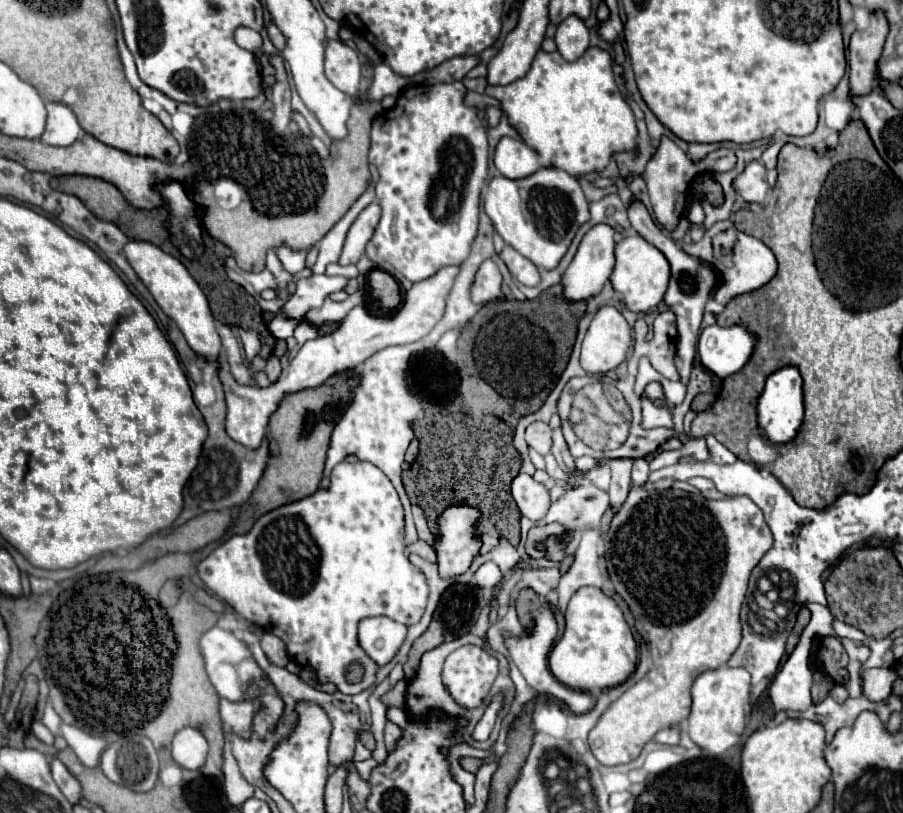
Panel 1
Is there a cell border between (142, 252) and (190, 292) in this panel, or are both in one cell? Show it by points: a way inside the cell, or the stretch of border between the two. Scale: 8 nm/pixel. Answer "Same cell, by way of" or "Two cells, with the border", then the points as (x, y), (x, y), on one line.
Same cell, by way of (159, 270), (174, 286)

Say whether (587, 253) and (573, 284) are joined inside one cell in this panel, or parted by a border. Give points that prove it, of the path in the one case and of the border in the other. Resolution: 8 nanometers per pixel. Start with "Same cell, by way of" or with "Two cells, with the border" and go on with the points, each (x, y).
Same cell, by way of (583, 269)

